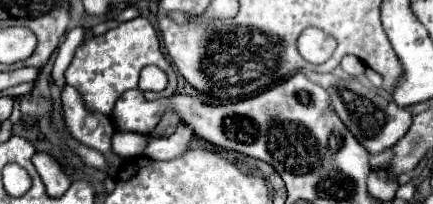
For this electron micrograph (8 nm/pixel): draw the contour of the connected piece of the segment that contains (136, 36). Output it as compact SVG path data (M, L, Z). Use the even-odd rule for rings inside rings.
M139 16L132 21L120 23L118 27L106 31L100 37L86 39L76 49L74 59L72 59L70 67L66 69L66 83L76 87L82 93L82 99L86 101L86 105L90 105L90 109L110 115L114 109L115 101L124 91L138 89L138 73L146 65L160 67L168 75L168 87L160 93L144 91L144 97L148 101L154 101L154 99L160 99L160 97L166 97L166 95L174 95L176 73L160 51L160 43L158 43L154 27L150 25L148 19Z

